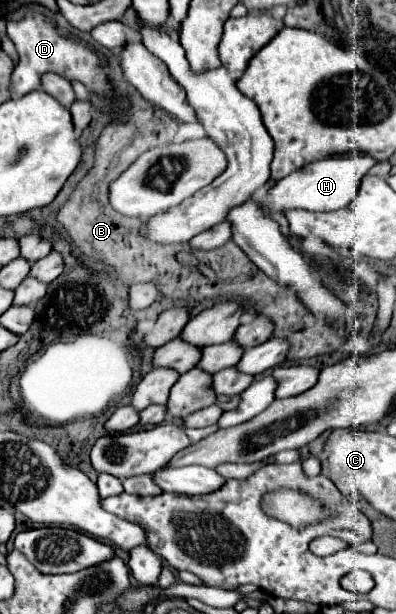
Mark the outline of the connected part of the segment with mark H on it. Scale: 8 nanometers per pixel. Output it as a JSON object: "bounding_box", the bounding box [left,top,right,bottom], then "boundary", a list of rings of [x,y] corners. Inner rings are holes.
{"bounding_box":[256,154,378,216],"boundary":[[[352,154],[352,156],[338,156],[338,158],[326,158],[326,160],[316,160],[314,164],[306,164],[300,168],[298,178],[300,186],[304,192],[294,192],[294,172],[284,176],[282,180],[276,180],[264,198],[256,200],[260,210],[270,216],[276,212],[286,214],[288,210],[310,210],[310,212],[330,212],[330,210],[340,210],[350,200],[354,200],[362,178],[366,172],[376,164],[378,160],[366,154]]]}

